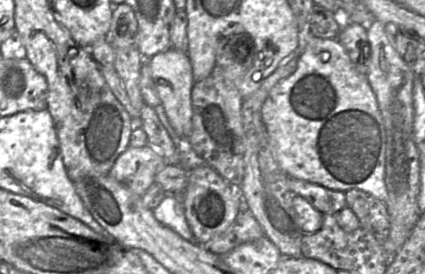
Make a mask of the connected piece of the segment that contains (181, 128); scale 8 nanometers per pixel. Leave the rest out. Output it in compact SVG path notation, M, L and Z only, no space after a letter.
M171 47L151 57L148 64L155 89L171 126L182 139L188 140L192 128L193 109L191 100L195 83L188 54Z

